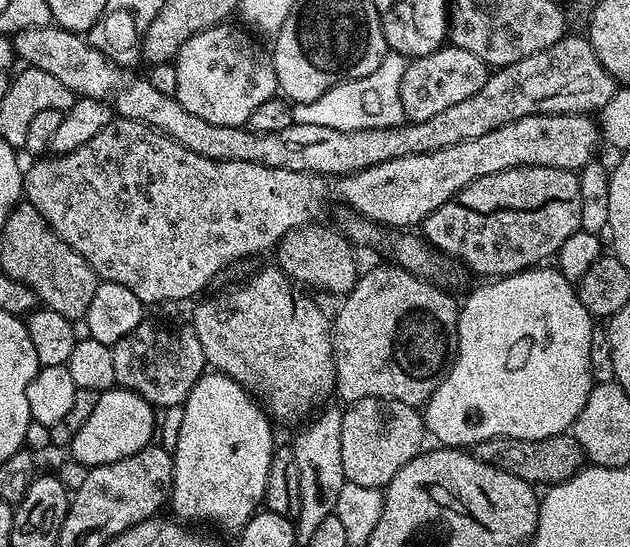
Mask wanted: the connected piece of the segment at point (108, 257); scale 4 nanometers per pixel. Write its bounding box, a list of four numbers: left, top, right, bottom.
[23,114,602,306]

